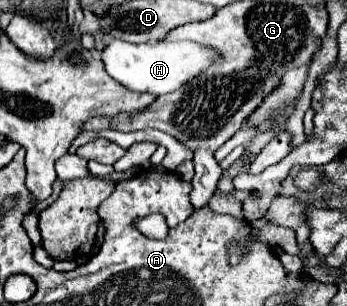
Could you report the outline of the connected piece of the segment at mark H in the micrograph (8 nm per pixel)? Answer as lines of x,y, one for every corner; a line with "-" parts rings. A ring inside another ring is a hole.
111,41
101,51
101,61
107,69
107,73
123,87
137,91
137,93
151,93
151,95
165,95
175,89
179,89
183,83
205,71
215,53
209,49
203,49
201,45
193,41
177,41
177,43
165,43
165,41
149,41
149,43
127,43
127,41

